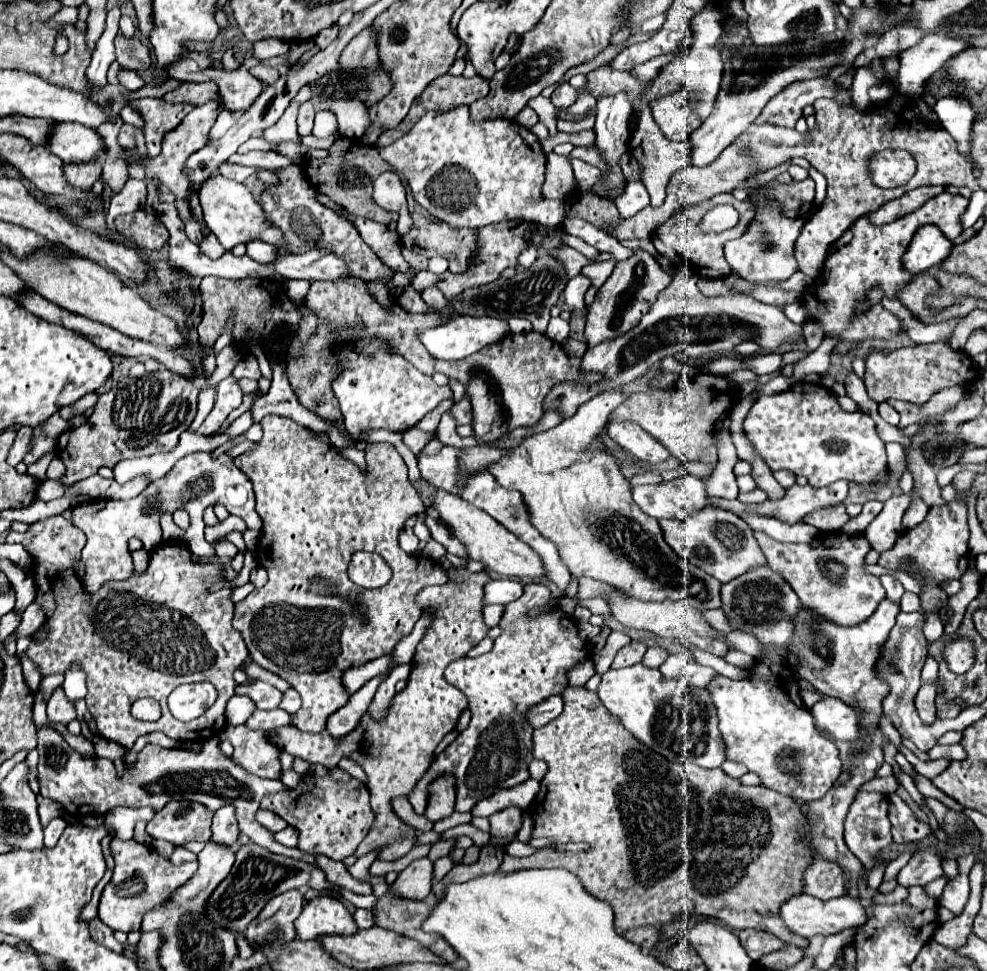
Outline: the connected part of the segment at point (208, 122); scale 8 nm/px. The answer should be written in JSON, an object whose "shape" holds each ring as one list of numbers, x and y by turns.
{"shape":[[210,103,210,105,202,105,202,107,192,109,176,129,172,129,170,133,166,133,166,137,164,137,164,149,162,149,162,153,160,153,158,157,138,159,138,161,136,161,136,163,144,169,148,181,158,181,160,189,168,189,168,191,176,197,176,209,178,209,178,215,180,215,182,223,188,223,188,221,192,219,192,213,190,213,190,207,188,207,188,185,190,185,190,183,186,181,186,175,182,173,184,161,186,161,192,153,196,153,198,149,202,149,202,147,208,145,208,141,210,141,210,129,212,129,214,123,216,123,218,109,222,111,224,105,220,103,220,107,218,107,218,105]]}

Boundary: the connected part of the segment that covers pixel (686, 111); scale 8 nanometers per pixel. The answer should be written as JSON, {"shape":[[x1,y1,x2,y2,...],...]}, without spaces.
{"shape":[[680,89,652,105,654,121,672,141,688,141,690,133,700,125,694,107,688,105,689,97,688,89]]}

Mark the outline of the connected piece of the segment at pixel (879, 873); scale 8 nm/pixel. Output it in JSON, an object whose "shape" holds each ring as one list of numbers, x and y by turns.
{"shape":[[890,860,885,861,878,867,870,871,868,876,868,884,872,889,878,889,883,881,884,871]]}

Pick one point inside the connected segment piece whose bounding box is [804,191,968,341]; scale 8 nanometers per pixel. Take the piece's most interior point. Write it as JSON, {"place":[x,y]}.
{"place":[872,259]}

